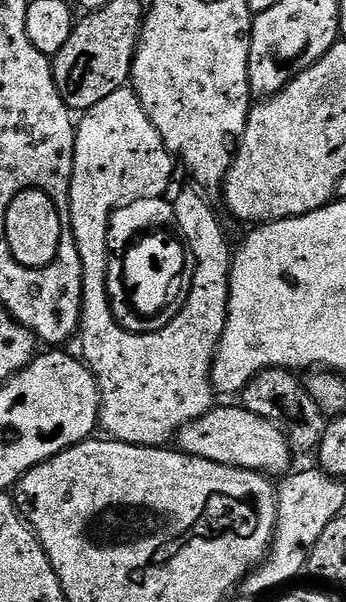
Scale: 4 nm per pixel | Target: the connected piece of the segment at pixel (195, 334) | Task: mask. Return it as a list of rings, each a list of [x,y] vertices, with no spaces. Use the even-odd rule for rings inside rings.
[[[130,88],[113,91],[109,99],[101,99],[101,103],[86,110],[82,117],[83,122],[78,122],[75,131],[75,162],[71,176],[73,239],[77,239],[77,251],[81,251],[83,272],[83,314],[79,320],[77,342],[83,348],[82,360],[99,384],[99,425],[107,432],[104,434],[130,445],[163,447],[176,440],[180,429],[205,415],[216,404],[217,394],[211,387],[211,361],[215,358],[215,348],[219,346],[227,322],[233,249],[227,246],[223,225],[218,215],[207,206],[206,199],[195,193],[181,194],[177,200],[179,222],[195,257],[195,278],[187,302],[183,310],[163,329],[152,333],[130,333],[128,329],[121,328],[109,308],[105,284],[107,232],[111,226],[111,214],[134,201],[163,197],[171,185],[176,162],[165,147],[157,127],[153,127],[138,97]]]

